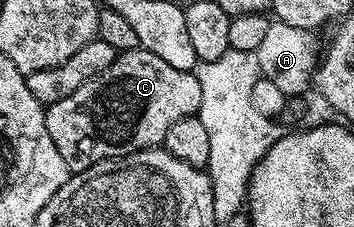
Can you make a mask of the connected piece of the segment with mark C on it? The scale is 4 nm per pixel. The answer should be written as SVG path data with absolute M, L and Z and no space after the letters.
M132 49L126 53L118 53L107 71L99 71L95 79L87 79L79 91L67 95L67 99L59 99L59 103L48 106L45 111L47 135L51 135L51 143L63 155L63 163L67 163L70 174L81 173L100 161L109 161L113 157L126 157L128 153L138 153L141 149L152 149L164 142L171 123L180 117L192 117L200 107L200 85L194 72L179 71L179 67L171 67L171 63L163 63L159 55L146 49Z

